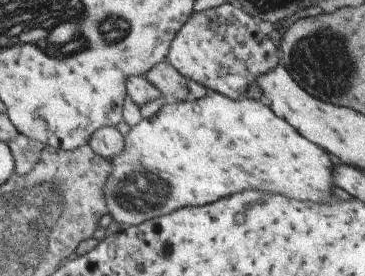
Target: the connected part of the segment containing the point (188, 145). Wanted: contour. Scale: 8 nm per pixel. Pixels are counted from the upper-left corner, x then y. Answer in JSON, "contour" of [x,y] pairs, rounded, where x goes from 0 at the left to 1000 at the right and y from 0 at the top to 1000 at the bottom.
{"contour":[[[575,330],[556,359],[534,359],[529,366],[485,366],[466,362],[436,402],[408,431],[389,431],[375,453],[359,457],[348,489],[337,493],[337,547],[326,562],[310,569],[304,594],[304,634],[288,656],[288,685],[282,707],[288,736],[293,736],[293,768],[304,772],[315,808],[332,808],[337,822],[373,819],[395,801],[441,786],[474,772],[479,761],[512,750],[512,743],[562,743],[578,728],[595,728],[605,714],[638,707],[649,692],[666,685],[715,685],[715,692],[737,692],[737,699],[775,699],[792,714],[814,714],[814,721],[852,721],[852,728],[901,728],[912,707],[912,605],[904,562],[890,540],[863,525],[838,496],[830,496],[805,460],[797,460],[781,431],[759,424],[742,388],[729,380],[718,359],[699,362],[693,355],[668,355],[660,366],[638,366],[627,351],[616,351],[603,337]]]}

